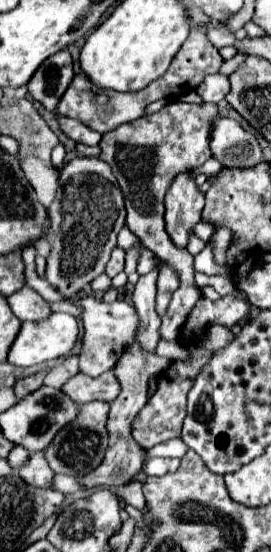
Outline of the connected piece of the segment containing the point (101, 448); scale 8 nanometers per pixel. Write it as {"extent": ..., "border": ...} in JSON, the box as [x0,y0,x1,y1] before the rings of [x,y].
{"extent":[44,401,110,479],"border":[[[104,401],[86,403],[80,407],[80,415],[68,427],[64,427],[64,431],[56,435],[56,439],[44,451],[48,465],[54,473],[66,473],[78,479],[102,463],[108,447],[108,431],[106,431],[108,409],[110,409],[110,403],[104,403]]]}

